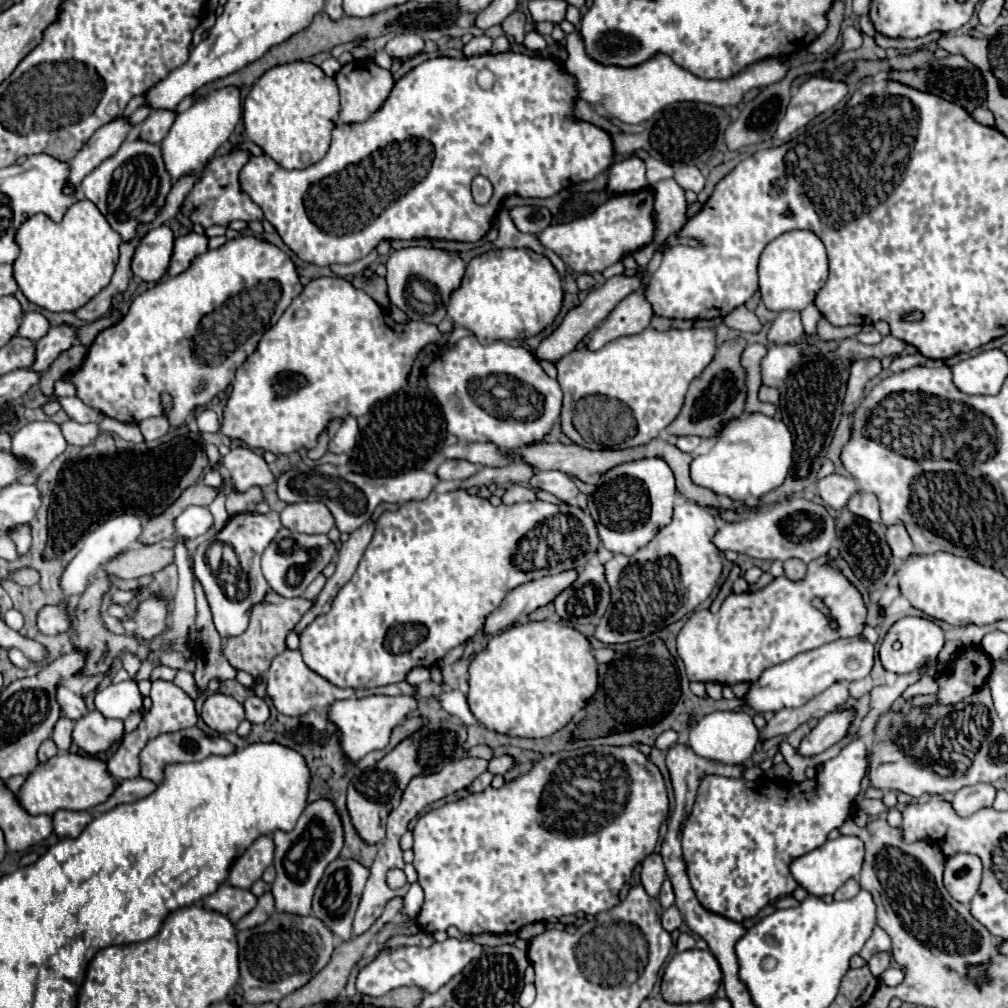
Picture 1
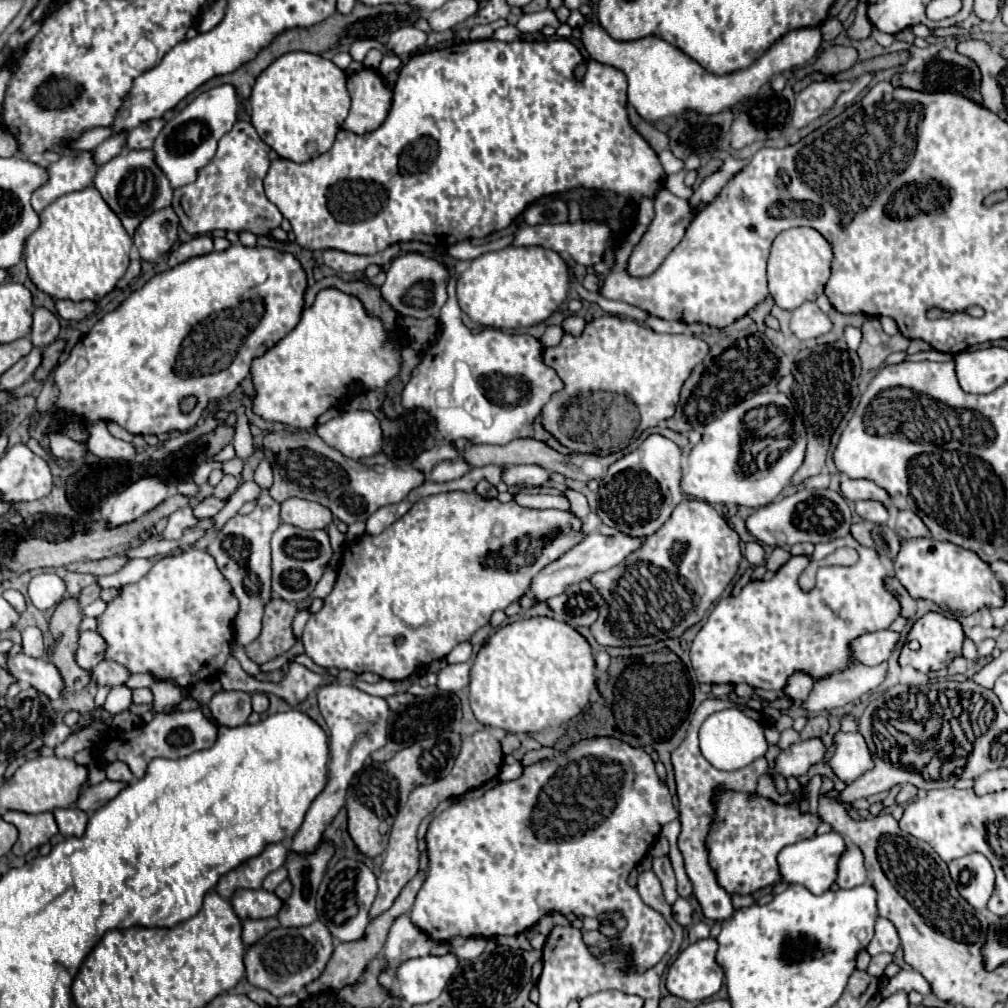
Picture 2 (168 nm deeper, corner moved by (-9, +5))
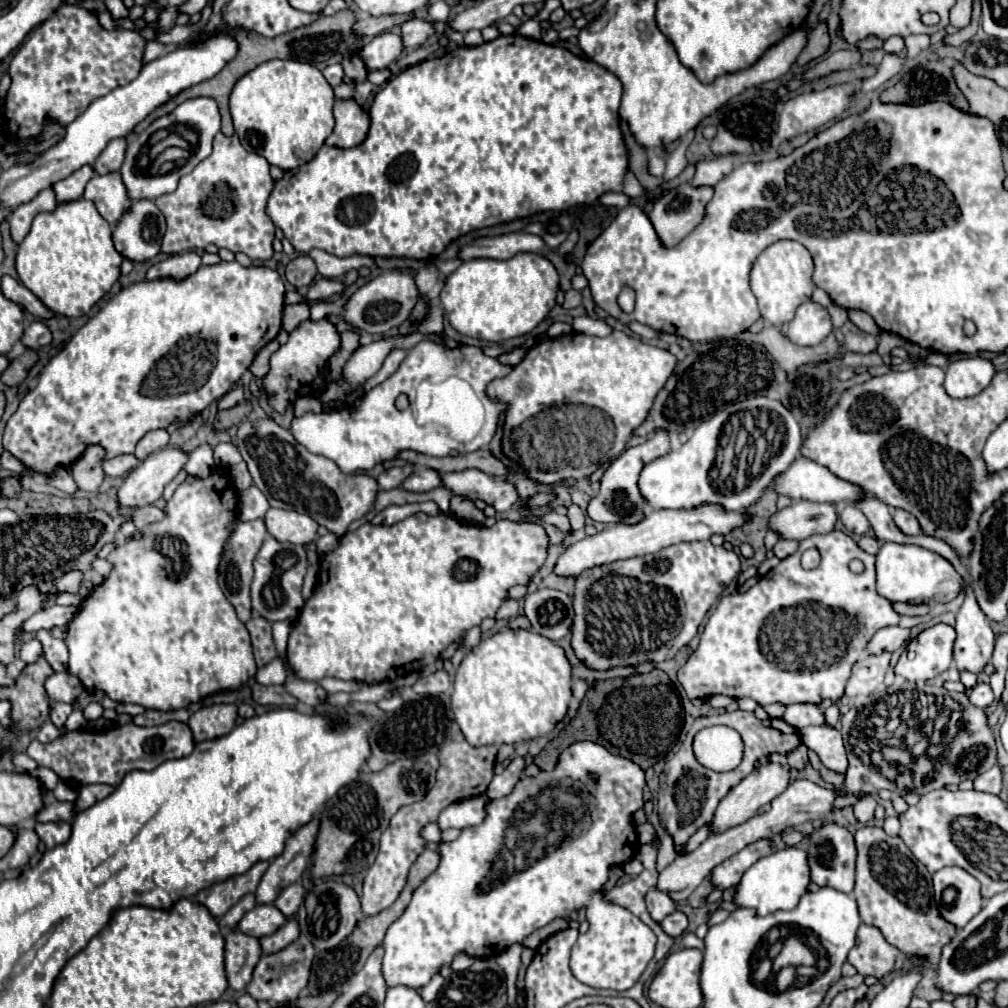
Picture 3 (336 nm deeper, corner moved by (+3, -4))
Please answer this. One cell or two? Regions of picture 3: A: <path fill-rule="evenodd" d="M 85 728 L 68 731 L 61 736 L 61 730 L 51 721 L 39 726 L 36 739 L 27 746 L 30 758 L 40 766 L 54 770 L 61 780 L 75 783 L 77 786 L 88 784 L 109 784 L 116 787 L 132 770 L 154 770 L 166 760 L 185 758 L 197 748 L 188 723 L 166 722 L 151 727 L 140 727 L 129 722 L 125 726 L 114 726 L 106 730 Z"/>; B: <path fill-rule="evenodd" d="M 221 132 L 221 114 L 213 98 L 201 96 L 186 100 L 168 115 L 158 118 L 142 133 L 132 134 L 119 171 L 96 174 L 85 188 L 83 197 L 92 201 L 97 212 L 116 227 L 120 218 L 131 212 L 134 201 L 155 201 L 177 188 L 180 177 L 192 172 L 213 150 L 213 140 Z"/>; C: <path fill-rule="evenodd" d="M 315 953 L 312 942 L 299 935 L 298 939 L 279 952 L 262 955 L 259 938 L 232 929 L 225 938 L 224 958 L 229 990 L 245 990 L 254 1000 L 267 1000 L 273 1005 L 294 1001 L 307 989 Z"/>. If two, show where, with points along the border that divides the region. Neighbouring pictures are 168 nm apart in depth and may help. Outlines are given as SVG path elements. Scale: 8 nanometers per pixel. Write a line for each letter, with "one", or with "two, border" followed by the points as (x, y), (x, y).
A: two, border (60, 736), (45, 743), (42, 743), (36, 737)
B: two, border (119, 171), (128, 193), (134, 200)
C: two, border (261, 954), (252, 969), (251, 977), (245, 989)

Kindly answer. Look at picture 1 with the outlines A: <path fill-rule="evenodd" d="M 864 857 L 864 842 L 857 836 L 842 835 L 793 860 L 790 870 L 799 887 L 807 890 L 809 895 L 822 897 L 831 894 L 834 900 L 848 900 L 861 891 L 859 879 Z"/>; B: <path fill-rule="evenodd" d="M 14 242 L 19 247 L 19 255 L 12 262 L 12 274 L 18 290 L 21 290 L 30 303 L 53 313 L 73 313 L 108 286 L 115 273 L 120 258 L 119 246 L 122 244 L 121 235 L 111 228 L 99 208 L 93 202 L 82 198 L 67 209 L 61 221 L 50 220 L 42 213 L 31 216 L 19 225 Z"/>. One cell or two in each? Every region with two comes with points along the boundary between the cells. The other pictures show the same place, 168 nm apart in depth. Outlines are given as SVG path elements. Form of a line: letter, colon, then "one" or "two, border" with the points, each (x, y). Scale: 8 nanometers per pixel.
A: two, border (858, 880), (853, 877), (847, 879), (832, 894)
B: one

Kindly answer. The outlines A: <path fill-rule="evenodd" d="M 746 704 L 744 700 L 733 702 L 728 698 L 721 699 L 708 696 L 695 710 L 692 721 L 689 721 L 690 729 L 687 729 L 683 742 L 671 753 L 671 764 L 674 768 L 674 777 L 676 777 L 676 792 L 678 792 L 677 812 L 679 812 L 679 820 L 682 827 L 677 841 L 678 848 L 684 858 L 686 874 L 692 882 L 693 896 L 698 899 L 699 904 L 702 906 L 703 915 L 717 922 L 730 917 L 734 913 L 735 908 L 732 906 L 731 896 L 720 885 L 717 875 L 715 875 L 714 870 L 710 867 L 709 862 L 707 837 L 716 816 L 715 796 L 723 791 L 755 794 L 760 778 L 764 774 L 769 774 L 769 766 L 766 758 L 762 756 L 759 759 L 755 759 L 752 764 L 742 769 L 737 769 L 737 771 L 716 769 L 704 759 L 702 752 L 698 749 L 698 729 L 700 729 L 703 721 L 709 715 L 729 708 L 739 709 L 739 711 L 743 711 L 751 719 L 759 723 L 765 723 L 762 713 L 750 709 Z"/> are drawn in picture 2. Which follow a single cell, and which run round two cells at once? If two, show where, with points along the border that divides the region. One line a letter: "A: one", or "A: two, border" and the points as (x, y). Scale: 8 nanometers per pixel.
A: one

